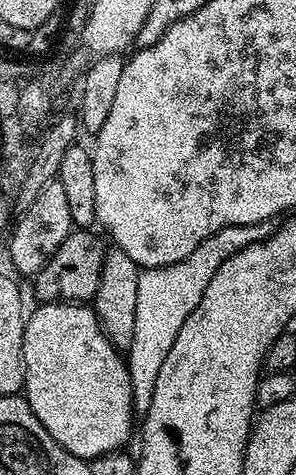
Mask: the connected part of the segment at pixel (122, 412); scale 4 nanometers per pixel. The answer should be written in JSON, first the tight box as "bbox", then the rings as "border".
{"bbox":[22,301,137,459],"border":[[[48,301],[46,303],[36,304],[36,309],[30,310],[29,316],[26,318],[23,326],[23,387],[22,392],[25,394],[29,407],[33,407],[33,415],[37,415],[37,419],[41,419],[41,423],[45,427],[45,431],[49,431],[49,435],[53,435],[53,439],[57,443],[61,443],[61,447],[65,447],[65,451],[69,451],[73,455],[84,459],[94,459],[105,455],[106,453],[118,453],[124,448],[123,445],[131,437],[131,428],[136,428],[137,417],[135,421],[135,412],[137,406],[133,399],[133,387],[127,363],[124,354],[116,349],[113,342],[107,338],[105,331],[101,327],[99,317],[94,308],[87,303],[76,303],[74,301]]]}

